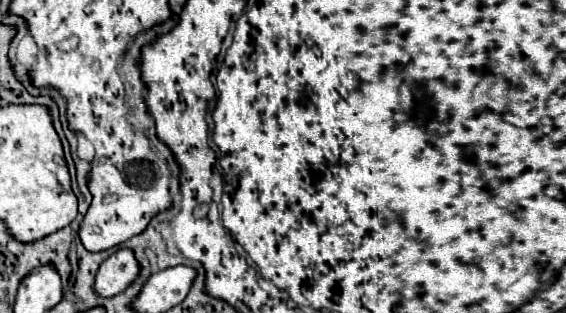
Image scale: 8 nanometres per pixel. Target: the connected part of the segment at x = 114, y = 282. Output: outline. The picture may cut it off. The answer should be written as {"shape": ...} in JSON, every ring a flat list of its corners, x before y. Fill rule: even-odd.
{"shape":[[130,249,112,253,100,267,94,279,94,291,102,297,114,297,122,293,140,273,140,265]]}

